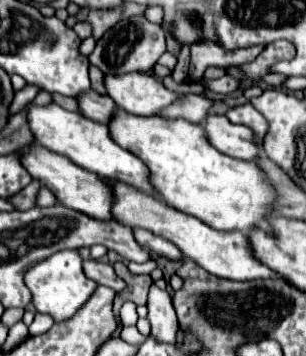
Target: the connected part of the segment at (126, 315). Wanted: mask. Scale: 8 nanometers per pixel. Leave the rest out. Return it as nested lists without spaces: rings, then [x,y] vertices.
[[[125,301],[121,307],[121,321],[123,325],[135,325],[137,323],[137,311],[133,301]]]

